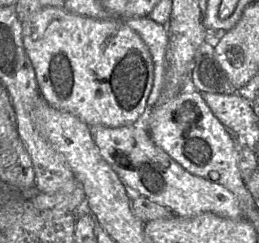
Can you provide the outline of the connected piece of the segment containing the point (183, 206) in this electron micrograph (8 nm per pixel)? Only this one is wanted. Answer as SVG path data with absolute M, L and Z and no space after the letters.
M140 123L117 128L94 125L90 127L90 133L101 156L125 185L130 198L146 196L181 217L211 212L229 219L243 218L237 200L229 190L182 168L155 144L147 128Z

